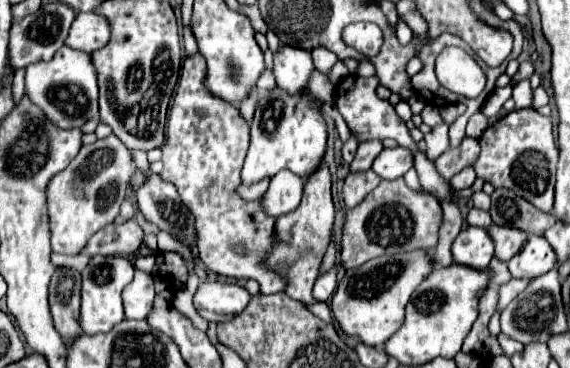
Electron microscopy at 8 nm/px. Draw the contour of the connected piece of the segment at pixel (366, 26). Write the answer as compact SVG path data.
M356 22L344 28L344 40L366 58L374 58L382 48L382 30L372 22Z

